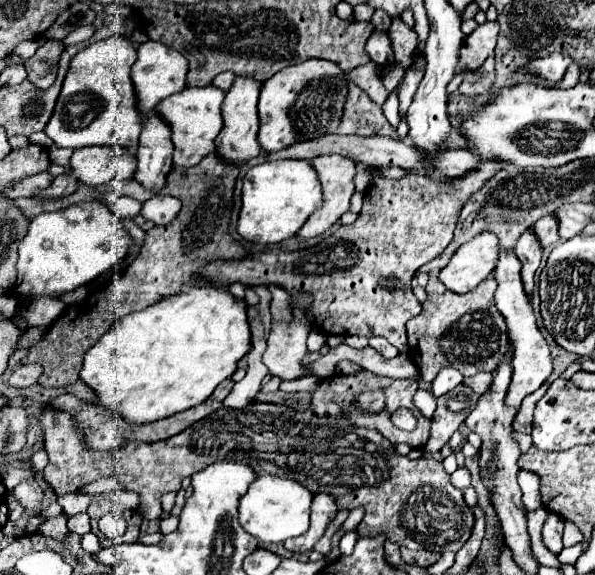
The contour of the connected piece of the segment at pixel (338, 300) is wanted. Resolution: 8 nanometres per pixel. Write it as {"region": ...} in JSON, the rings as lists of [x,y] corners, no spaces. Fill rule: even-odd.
{"region":[[[482,159],[482,167],[478,167],[478,171],[470,171],[470,175],[462,175],[462,179],[444,181],[412,171],[400,179],[388,179],[380,169],[370,167],[368,173],[372,183],[364,197],[364,207],[352,225],[336,229],[330,237],[308,249],[294,253],[274,249],[274,261],[268,259],[268,255],[258,253],[240,261],[210,263],[202,275],[206,275],[210,283],[220,285],[240,281],[244,285],[280,285],[290,293],[308,291],[314,295],[314,323],[324,333],[362,335],[368,339],[380,335],[398,349],[404,349],[404,325],[422,309],[410,285],[416,269],[446,249],[452,241],[456,221],[466,199],[506,165],[508,163],[496,159]],[[382,319],[388,319],[390,325],[386,327]]]}

